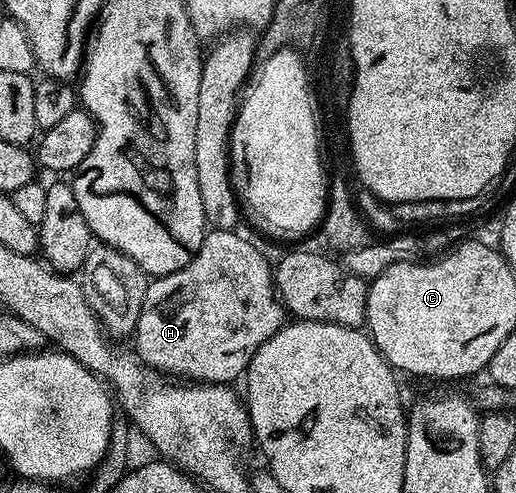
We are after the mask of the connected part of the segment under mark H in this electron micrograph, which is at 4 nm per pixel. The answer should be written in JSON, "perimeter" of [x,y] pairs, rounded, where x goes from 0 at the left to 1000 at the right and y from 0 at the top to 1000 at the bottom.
{"perimeter":[[[403,467],[401,479],[393,483],[390,505],[370,523],[366,538],[359,538],[326,558],[310,558],[295,564],[287,572],[279,619],[273,621],[271,643],[258,673],[258,690],[262,688],[262,696],[258,694],[260,710],[287,744],[310,757],[322,757],[326,763],[345,765],[355,773],[438,777],[448,781],[457,775],[453,769],[461,761],[465,767],[477,755],[479,742],[486,738],[490,724],[498,716],[498,708],[506,700],[514,700],[514,692],[521,692],[521,684],[529,684],[529,675],[537,675],[548,663],[552,653],[552,625],[533,594],[527,535],[523,531],[517,535],[516,521],[483,487],[469,485],[467,479],[455,475],[463,473],[457,473],[453,467]]]}

